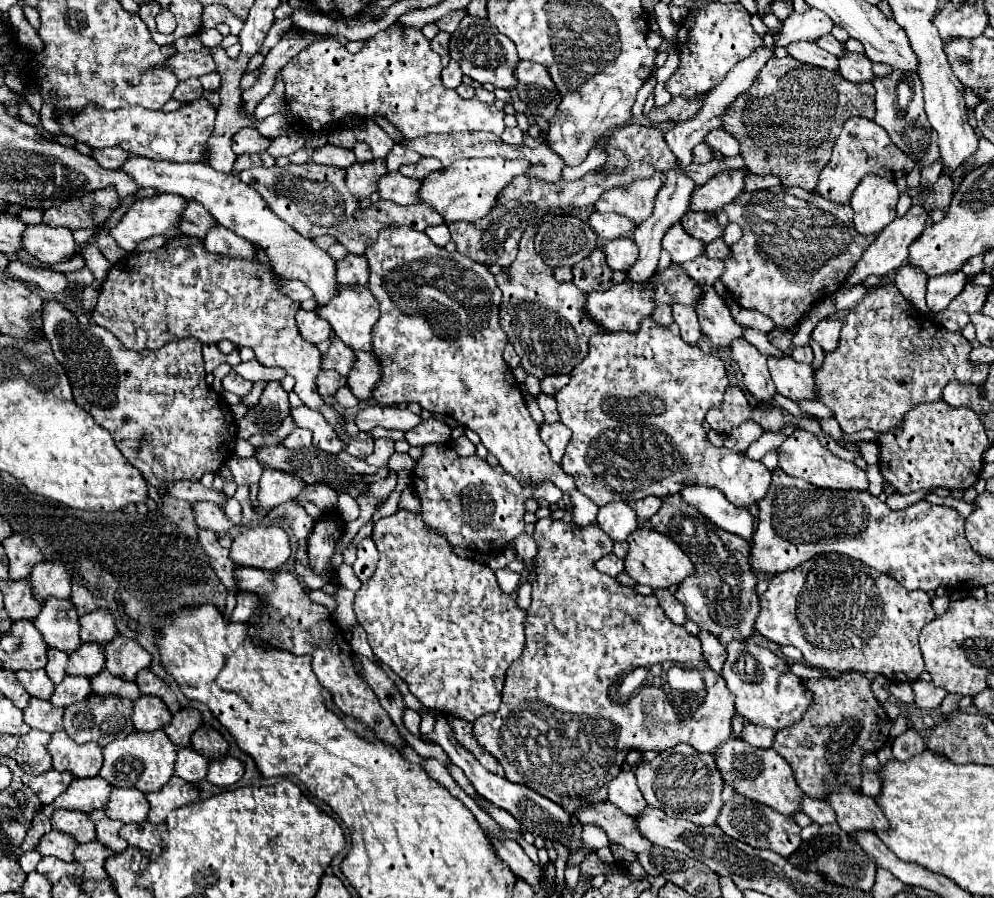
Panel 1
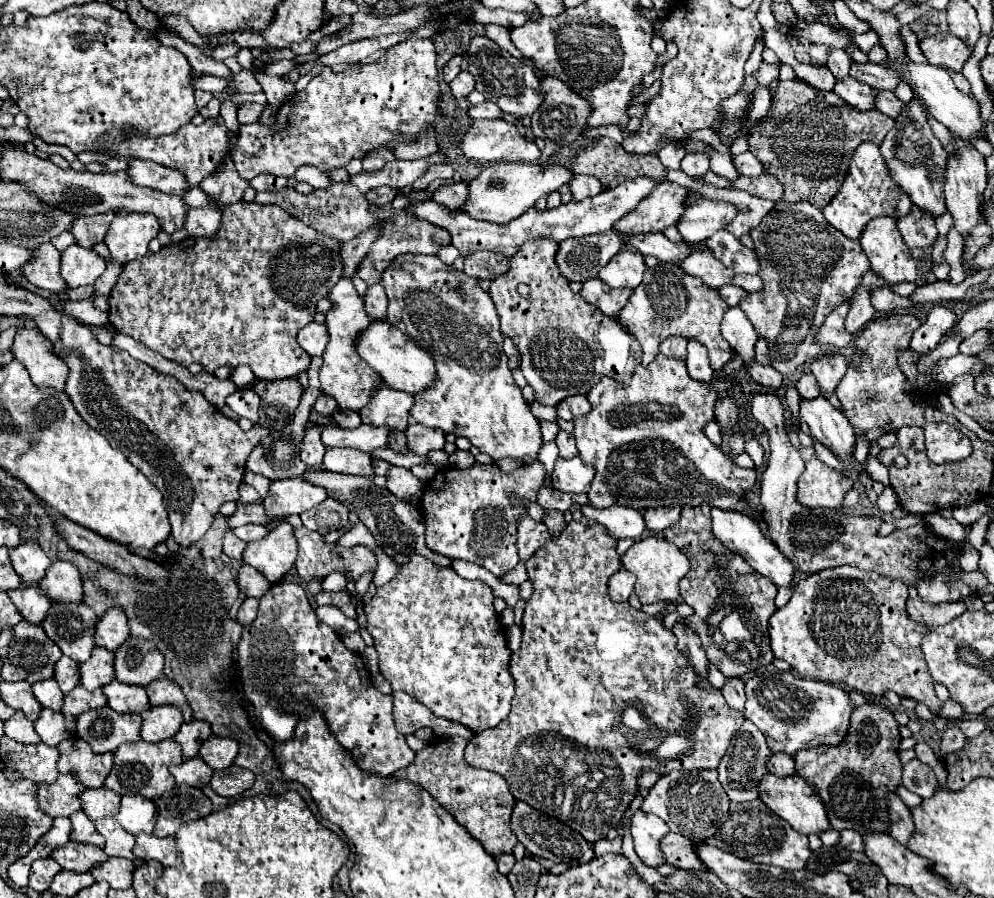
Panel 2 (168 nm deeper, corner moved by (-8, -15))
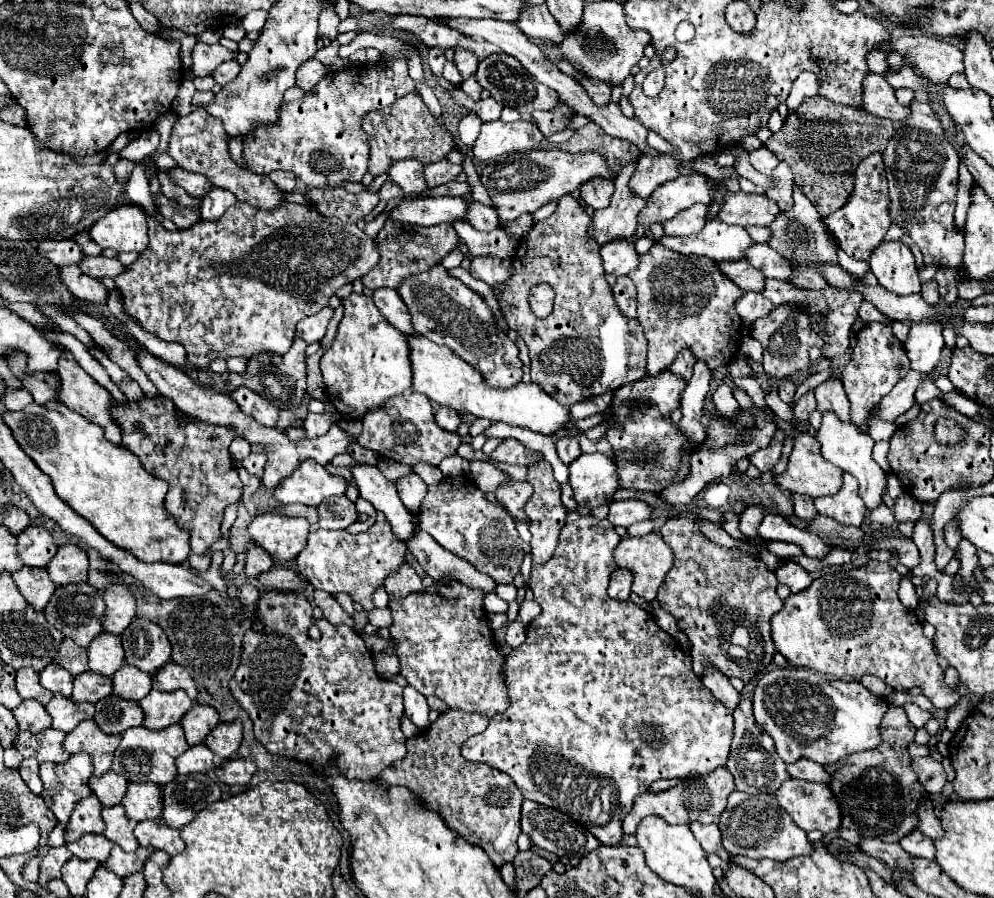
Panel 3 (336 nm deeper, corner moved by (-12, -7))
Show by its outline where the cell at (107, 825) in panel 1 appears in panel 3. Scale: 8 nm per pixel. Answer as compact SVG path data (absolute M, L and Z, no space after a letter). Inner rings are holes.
M113 806L113 808L103 808L101 810L101 818L105 822L105 836L107 840L115 842L117 846L121 846L125 852L135 852L139 848L135 836L133 836L133 828L135 828L135 820L127 818L125 808Z

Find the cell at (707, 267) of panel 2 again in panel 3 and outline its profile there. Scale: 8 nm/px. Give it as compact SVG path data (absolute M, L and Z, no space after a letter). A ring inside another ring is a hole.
M727 260L727 262L719 262L717 266L741 290L761 292L761 280L765 280L765 276L761 272L757 272L755 268L751 268L747 260Z

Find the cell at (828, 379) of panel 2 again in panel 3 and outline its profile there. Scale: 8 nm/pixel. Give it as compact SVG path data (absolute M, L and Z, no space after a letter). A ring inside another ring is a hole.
M829 378L823 384L815 388L815 398L817 398L817 410L827 412L833 410L841 420L849 420L849 400L845 396L843 384L839 378Z

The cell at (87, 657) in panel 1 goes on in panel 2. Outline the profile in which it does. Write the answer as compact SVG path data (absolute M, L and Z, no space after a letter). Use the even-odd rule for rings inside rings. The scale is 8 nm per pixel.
M93 648L89 660L81 664L81 684L87 690L103 688L115 678L113 656L115 654L107 648Z

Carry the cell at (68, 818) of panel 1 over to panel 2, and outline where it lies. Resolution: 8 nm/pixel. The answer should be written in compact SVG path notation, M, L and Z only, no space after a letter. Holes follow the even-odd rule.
M83 810L73 812L71 822L73 822L73 830L71 830L73 842L89 842L89 844L95 844L99 848L105 846L105 840L97 834L93 820L89 820L89 816Z

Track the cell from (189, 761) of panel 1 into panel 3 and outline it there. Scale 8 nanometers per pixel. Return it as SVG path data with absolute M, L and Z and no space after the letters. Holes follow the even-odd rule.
M197 744L191 746L185 754L181 754L175 764L179 774L195 774L195 772L209 772L215 766L215 754L205 746Z

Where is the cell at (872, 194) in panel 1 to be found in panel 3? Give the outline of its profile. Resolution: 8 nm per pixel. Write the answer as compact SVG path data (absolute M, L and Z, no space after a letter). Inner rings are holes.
M893 240L881 242L869 258L871 272L877 276L879 284L893 294L919 294L921 282L917 276L915 256L907 244Z

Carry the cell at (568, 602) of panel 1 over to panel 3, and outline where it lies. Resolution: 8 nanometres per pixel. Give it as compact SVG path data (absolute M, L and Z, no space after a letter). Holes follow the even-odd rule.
M577 510L567 514L567 524L561 530L559 544L553 552L553 556L545 564L533 564L531 576L529 576L529 588L535 594L535 602L541 606L541 614L527 626L527 640L519 648L511 650L507 656L505 666L505 680L511 694L511 706L501 716L489 718L489 726L483 734L471 736L465 740L461 748L461 756L469 762L483 762L491 768L499 768L507 772L515 784L519 786L521 794L527 800L539 802L543 806L555 808L573 820L577 820L581 826L585 826L601 844L619 844L623 830L621 822L629 814L633 800L637 794L647 792L649 786L659 778L687 778L687 776L707 776L717 766L725 766L725 760L729 756L729 746L733 740L733 710L721 704L699 680L699 676L693 672L691 666L691 654L681 650L673 636L669 636L665 630L659 628L655 618L633 604L631 600L613 600L607 594L607 586L613 574L613 568L617 568L613 560L613 552L619 544L619 534L615 532L613 524L609 520L597 520L591 514L583 516ZM599 798L601 810L591 810L591 802Z

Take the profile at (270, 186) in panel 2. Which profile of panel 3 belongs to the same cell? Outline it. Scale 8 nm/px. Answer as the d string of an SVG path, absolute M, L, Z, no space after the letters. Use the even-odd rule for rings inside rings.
M275 170L269 174L269 178L281 188L281 190L287 190L291 192L295 188L295 174L291 172L285 172L285 170Z

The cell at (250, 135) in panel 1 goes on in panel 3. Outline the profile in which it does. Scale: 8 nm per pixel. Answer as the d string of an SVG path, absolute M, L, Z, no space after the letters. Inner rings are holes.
M383 54L381 60L375 64L375 66L369 66L369 64L351 64L349 68L345 70L337 70L337 72L327 72L323 76L323 80L311 90L311 92L305 92L301 100L295 100L295 102L283 102L281 108L279 108L279 120L273 124L273 126L267 126L267 128L257 128L253 130L251 134L253 136L247 136L243 140L243 160L247 164L249 170L257 172L257 174L269 174L271 170L289 170L293 172L295 176L299 176L303 180L303 184L307 184L309 188L327 188L327 186L339 186L343 180L351 180L351 182L361 182L363 174L367 172L367 164L369 164L369 134L361 128L363 124L363 118L373 112L373 110L381 110L381 108L387 108L391 106L395 100L415 92L415 82L411 80L409 76L409 56L389 56L389 54Z

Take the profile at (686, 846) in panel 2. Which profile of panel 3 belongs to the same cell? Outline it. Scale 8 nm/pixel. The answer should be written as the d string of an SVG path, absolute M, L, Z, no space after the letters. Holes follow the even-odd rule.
M693 822L691 824L691 832L693 836L699 840L699 844L703 846L703 850L707 854L717 854L721 860L729 862L729 854L725 852L725 848L721 846L721 832L717 828L717 824L709 824L709 826L703 826L699 822Z

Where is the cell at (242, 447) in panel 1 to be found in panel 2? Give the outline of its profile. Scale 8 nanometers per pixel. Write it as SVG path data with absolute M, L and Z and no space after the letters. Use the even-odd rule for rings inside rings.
M287 478L271 482L269 494L263 500L267 516L291 516L321 504L327 498L325 488L309 484L305 478Z

